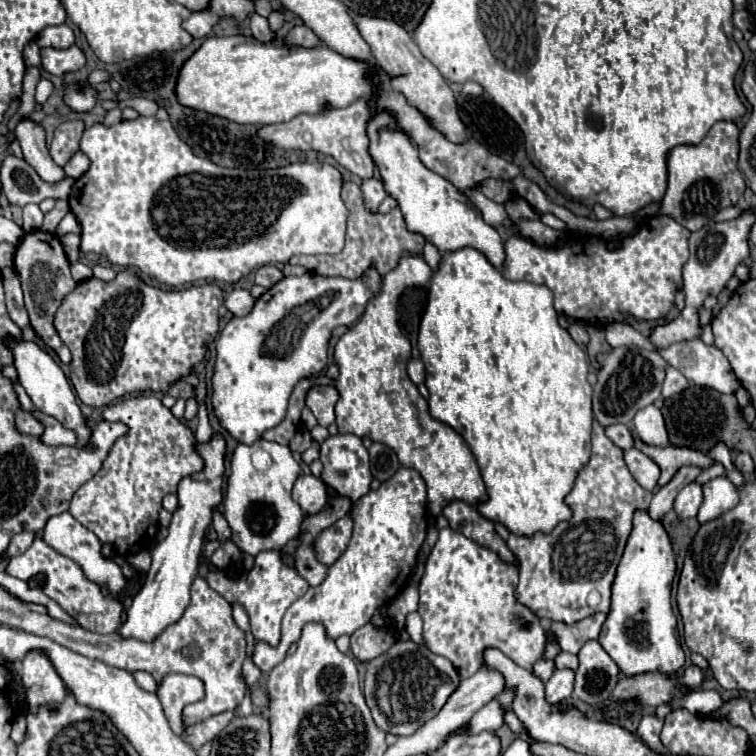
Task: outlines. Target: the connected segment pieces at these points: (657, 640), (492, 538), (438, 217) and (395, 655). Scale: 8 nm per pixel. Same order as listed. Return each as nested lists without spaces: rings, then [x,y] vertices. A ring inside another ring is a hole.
[[[636,512],[634,528],[612,584],[612,606],[606,628],[602,628],[602,636],[598,638],[626,676],[638,672],[674,672],[674,668],[682,668],[684,664],[684,652],[676,638],[676,616],[670,602],[674,574],[676,562],[666,530],[660,522],[650,520],[648,512]],[[636,626],[642,626],[642,644],[632,644],[628,640],[628,630]]]
[[[452,502],[444,508],[444,516],[448,518],[450,528],[454,528],[456,532],[462,532],[464,536],[474,540],[476,544],[496,552],[502,562],[514,564],[514,566],[518,564],[514,552],[496,534],[494,524],[490,520],[486,520],[474,506],[468,506],[468,504],[462,504],[462,502]]]
[[[382,116],[370,122],[370,154],[378,164],[386,192],[398,200],[410,232],[420,232],[442,252],[466,246],[478,248],[496,268],[502,268],[504,252],[498,232],[482,220],[482,214],[474,210],[462,192],[458,192],[448,180],[442,180],[442,176],[430,172],[418,160],[418,148],[414,148],[402,132],[390,132],[390,120],[382,120]]]
[[[406,640],[396,642],[390,650],[372,658],[366,664],[364,698],[376,726],[384,734],[410,736],[442,710],[450,694],[458,688],[458,684],[460,674],[456,672],[450,660],[432,654],[426,646]]]

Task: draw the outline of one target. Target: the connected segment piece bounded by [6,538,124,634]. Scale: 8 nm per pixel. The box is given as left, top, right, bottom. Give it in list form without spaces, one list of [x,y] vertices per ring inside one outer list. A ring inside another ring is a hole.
[[[36,538],[34,544],[20,556],[16,558],[10,558],[6,562],[6,574],[14,576],[14,578],[20,578],[24,582],[28,582],[32,576],[36,574],[44,574],[46,576],[46,582],[44,586],[40,588],[46,596],[50,596],[52,600],[56,600],[70,616],[74,616],[78,620],[78,624],[90,632],[96,632],[96,634],[112,634],[120,628],[120,616],[124,612],[124,604],[120,598],[114,598],[114,596],[106,596],[102,594],[100,586],[90,582],[82,568],[78,568],[78,564],[74,564],[74,560],[62,556],[60,552],[56,552],[54,548],[50,548],[48,544],[44,544],[44,540]]]

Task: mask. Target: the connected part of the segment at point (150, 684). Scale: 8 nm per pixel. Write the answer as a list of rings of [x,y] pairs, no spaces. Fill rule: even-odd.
[[[134,672],[134,679],[140,686],[142,686],[142,688],[144,688],[144,690],[156,694],[157,683],[152,675],[147,672]]]

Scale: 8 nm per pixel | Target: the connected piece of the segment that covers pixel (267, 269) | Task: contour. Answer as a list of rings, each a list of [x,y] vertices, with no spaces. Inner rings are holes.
[[[262,266],[256,270],[256,284],[264,286],[264,288],[272,288],[282,278],[284,278],[284,274],[276,266]]]

